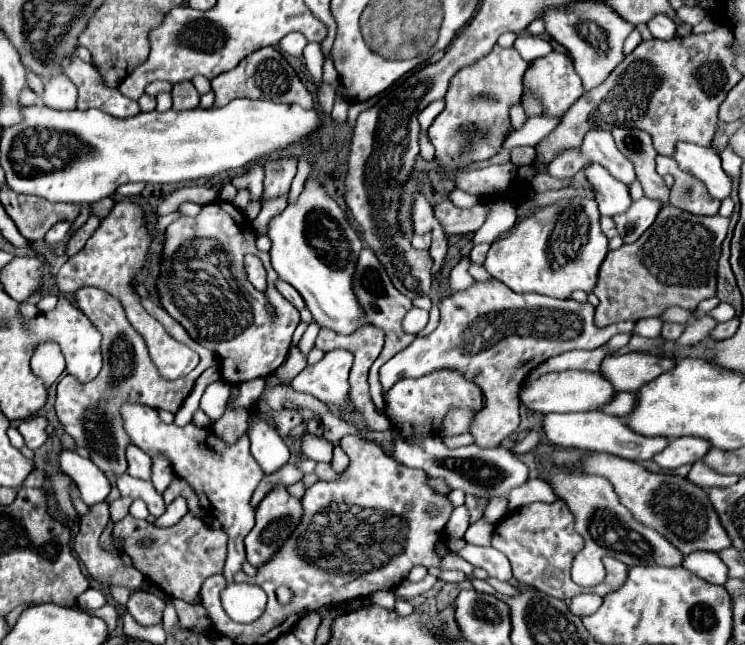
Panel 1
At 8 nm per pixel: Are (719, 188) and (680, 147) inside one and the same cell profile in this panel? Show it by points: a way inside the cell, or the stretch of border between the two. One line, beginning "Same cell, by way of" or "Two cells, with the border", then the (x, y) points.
Same cell, by way of (707, 174), (699, 160)

